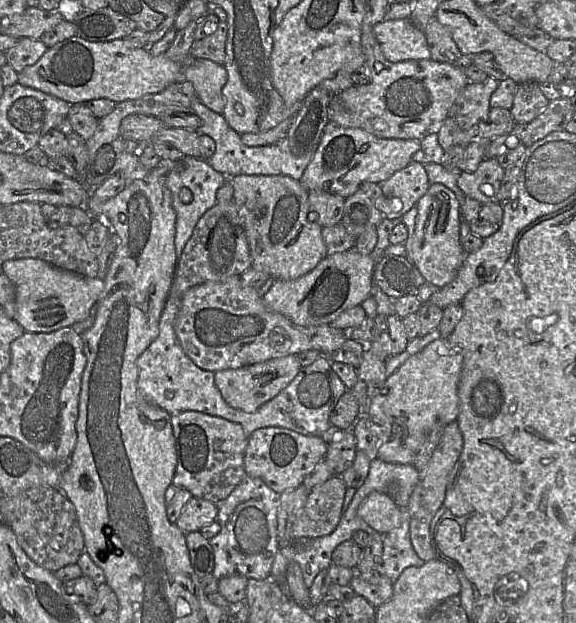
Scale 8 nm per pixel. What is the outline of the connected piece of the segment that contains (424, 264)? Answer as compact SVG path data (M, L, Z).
M434 183L418 200L417 207L412 261L426 282L442 288L456 277L467 254L460 242L460 202L449 188Z

